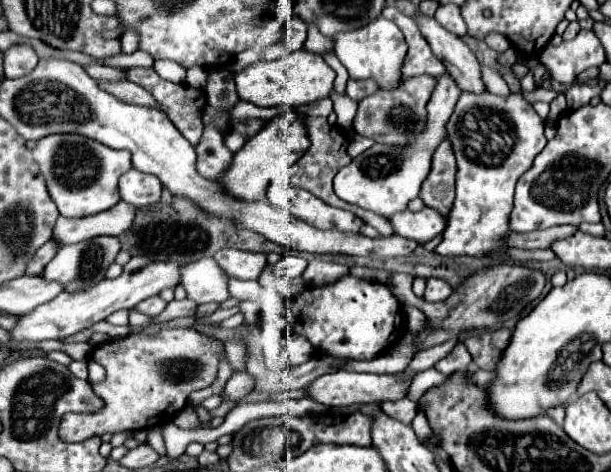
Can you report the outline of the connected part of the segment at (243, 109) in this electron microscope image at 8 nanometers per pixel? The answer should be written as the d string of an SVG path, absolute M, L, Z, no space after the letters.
M239 99L237 105L231 109L231 119L233 121L245 121L245 119L275 119L275 115L281 115L281 113L287 113L285 107L269 107L269 109L263 109L263 107L257 107L257 105L251 105L249 101L243 101Z

